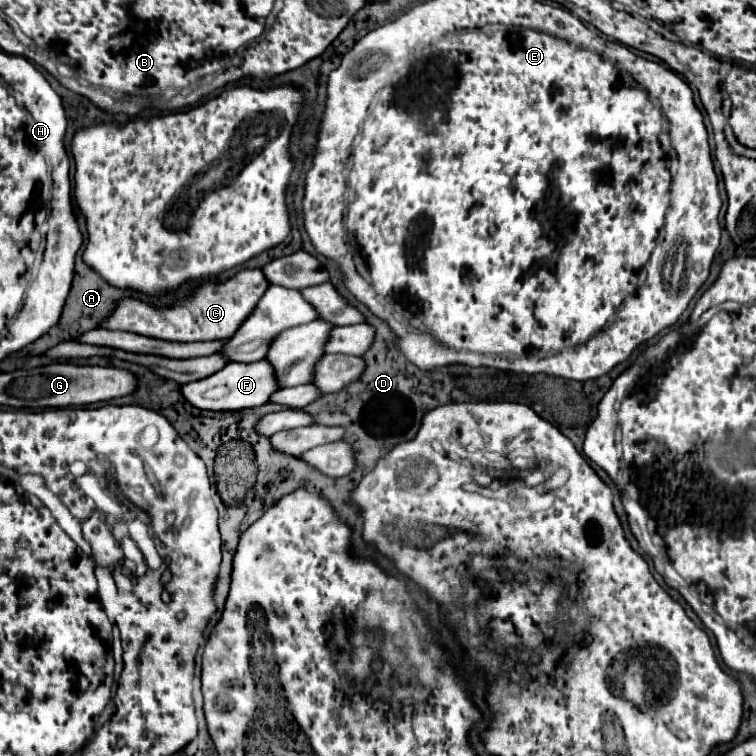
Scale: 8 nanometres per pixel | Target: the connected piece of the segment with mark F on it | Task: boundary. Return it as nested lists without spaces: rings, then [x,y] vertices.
[[[255,361],[249,365],[243,363],[227,363],[227,367],[219,369],[207,379],[191,381],[187,385],[181,385],[183,397],[197,409],[207,409],[207,411],[239,411],[239,409],[249,409],[249,407],[259,407],[265,405],[269,395],[277,389],[277,379],[275,371],[267,361]]]

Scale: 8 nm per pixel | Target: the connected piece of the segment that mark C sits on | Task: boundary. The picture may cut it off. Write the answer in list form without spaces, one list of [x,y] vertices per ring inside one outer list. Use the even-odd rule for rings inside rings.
[[[245,269],[229,277],[227,281],[205,281],[195,287],[187,297],[177,299],[173,305],[153,305],[135,297],[123,297],[117,301],[113,313],[99,325],[103,329],[117,329],[139,333],[143,337],[153,337],[161,341],[215,341],[233,335],[247,315],[255,309],[257,301],[269,287],[269,281],[259,269]]]

